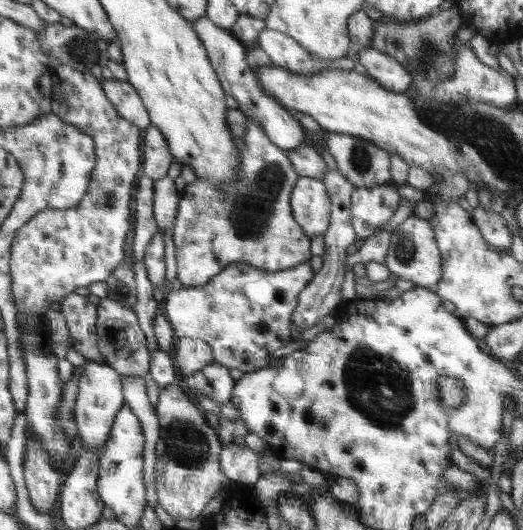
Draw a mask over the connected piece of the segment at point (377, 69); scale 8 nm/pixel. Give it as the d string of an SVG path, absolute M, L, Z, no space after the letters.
M367 47L359 50L356 58L365 67L367 76L381 87L395 92L405 92L410 87L410 73L393 56Z

